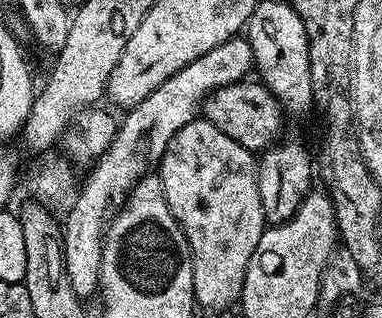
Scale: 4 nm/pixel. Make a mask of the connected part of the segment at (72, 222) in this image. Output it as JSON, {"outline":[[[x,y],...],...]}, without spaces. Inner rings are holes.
{"outline":[[[245,37],[229,39],[216,45],[216,49],[208,49],[204,57],[196,57],[196,61],[184,65],[184,69],[172,73],[164,85],[152,89],[144,101],[125,112],[126,117],[118,131],[113,132],[109,145],[93,162],[92,171],[87,175],[66,221],[62,223],[66,275],[79,298],[88,299],[99,288],[102,236],[105,234],[106,220],[114,206],[121,204],[130,194],[140,177],[151,170],[150,150],[155,147],[155,152],[165,151],[168,141],[172,141],[177,131],[199,118],[202,103],[213,91],[224,85],[243,82],[253,67],[254,54],[250,42]]]}

